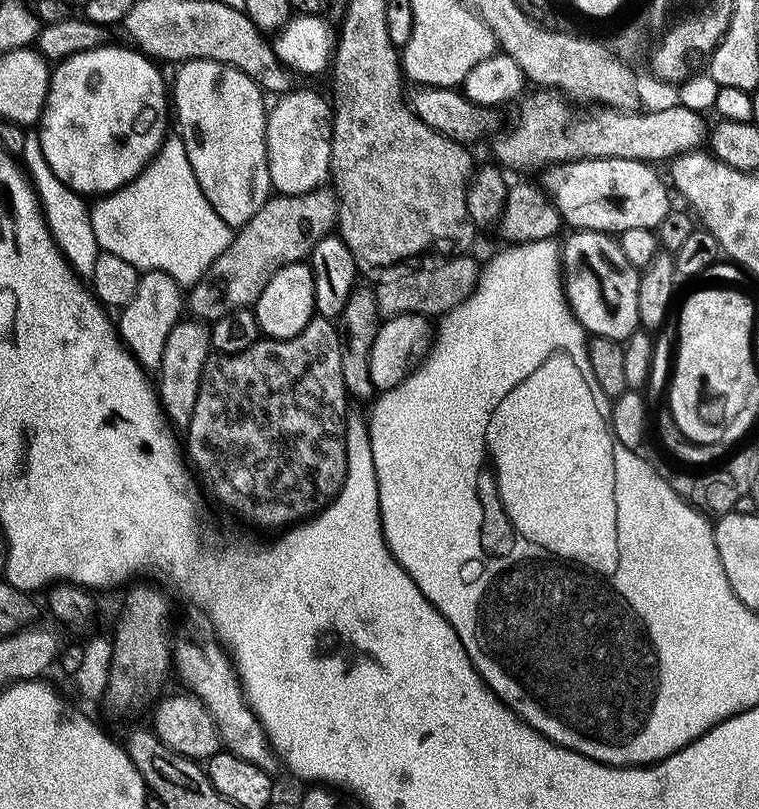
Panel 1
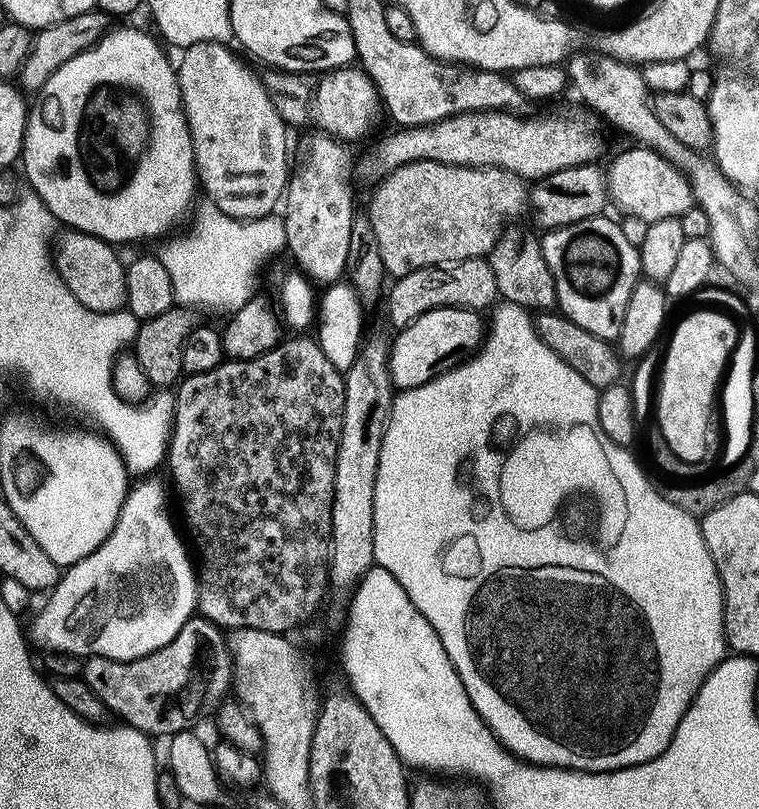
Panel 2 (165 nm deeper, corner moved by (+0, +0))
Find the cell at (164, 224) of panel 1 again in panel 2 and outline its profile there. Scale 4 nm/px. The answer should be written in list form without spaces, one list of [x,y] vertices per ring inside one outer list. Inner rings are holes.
[[[200,202],[195,205],[191,220],[192,229],[185,236],[173,235],[159,245],[158,259],[166,266],[166,274],[170,274],[173,301],[189,310],[213,308],[220,312],[223,308],[240,308],[249,295],[252,275],[263,266],[264,259],[274,255],[279,248],[287,249],[283,215],[237,220],[218,210],[214,203]]]

